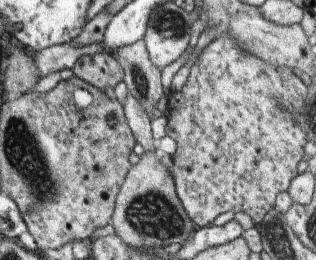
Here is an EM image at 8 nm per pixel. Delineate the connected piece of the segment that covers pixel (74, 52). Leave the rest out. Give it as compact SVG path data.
M103 42L86 47L72 47L68 43L53 45L37 52L33 66L36 66L39 76L42 78L54 72L58 73L65 68L72 69L79 57L94 55L102 50L105 50Z

